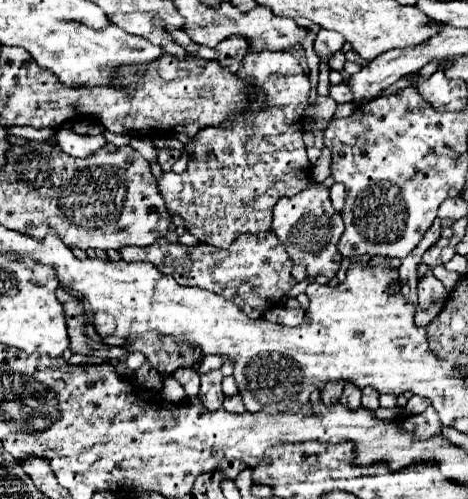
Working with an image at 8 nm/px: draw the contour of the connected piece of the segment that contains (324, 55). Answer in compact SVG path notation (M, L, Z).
M321 29L315 37L315 51L321 59L329 59L335 51L339 51L343 47L345 39L343 35L335 33L335 31L327 31L327 29Z

